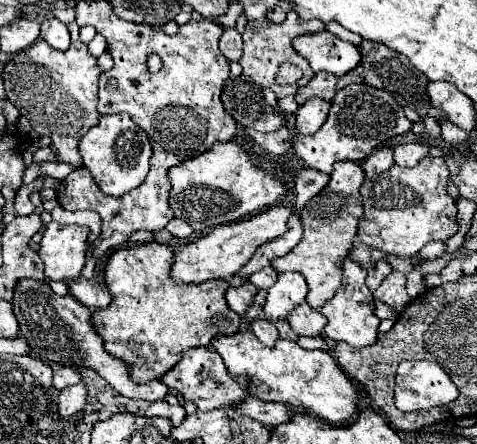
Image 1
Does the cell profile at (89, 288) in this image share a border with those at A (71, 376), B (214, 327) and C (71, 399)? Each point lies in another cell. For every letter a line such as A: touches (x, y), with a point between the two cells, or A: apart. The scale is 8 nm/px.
A: apart
B: touches (111, 296)
C: apart

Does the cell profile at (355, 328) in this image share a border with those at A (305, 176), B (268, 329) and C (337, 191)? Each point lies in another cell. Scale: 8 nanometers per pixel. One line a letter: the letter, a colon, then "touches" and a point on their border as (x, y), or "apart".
A: apart
B: apart
C: touches (341, 283)

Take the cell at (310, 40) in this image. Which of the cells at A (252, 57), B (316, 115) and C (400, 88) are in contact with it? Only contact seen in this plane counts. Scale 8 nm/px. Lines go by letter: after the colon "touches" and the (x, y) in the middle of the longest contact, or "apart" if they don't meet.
A: touches (299, 53)
B: apart
C: touches (354, 66)

